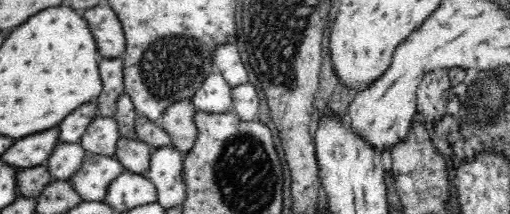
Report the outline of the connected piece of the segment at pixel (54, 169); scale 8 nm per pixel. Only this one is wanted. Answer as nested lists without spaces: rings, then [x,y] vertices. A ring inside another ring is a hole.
[[[57,143],[45,165],[53,180],[69,180],[83,163],[87,151],[78,143]]]

